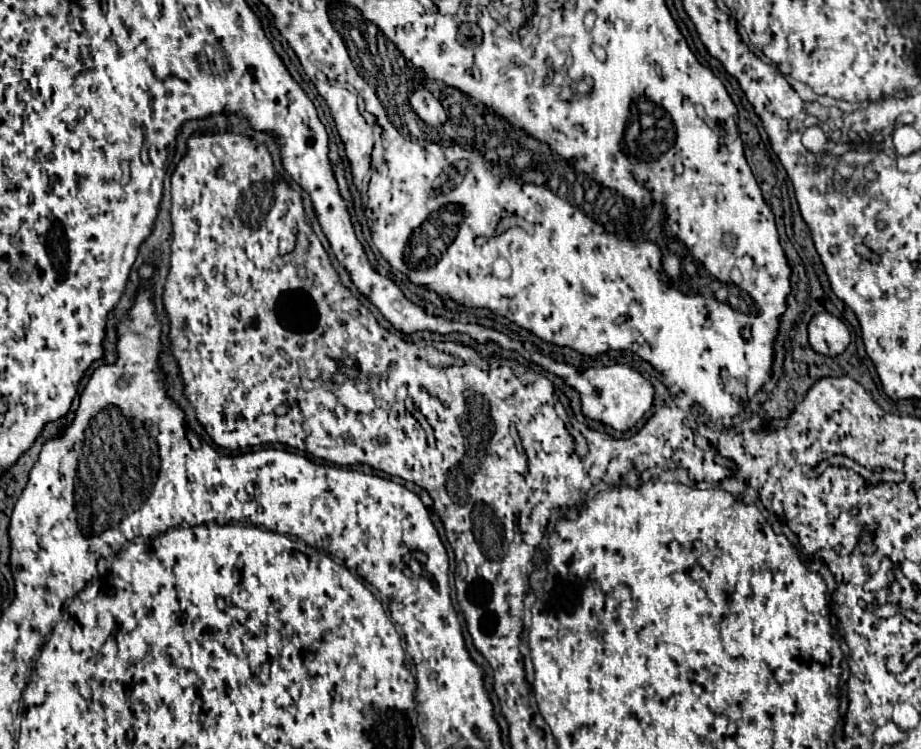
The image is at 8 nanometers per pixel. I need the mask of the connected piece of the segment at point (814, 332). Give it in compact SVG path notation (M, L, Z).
M827 311L817 313L809 321L807 335L811 349L821 355L839 355L849 345L849 330L845 323Z

